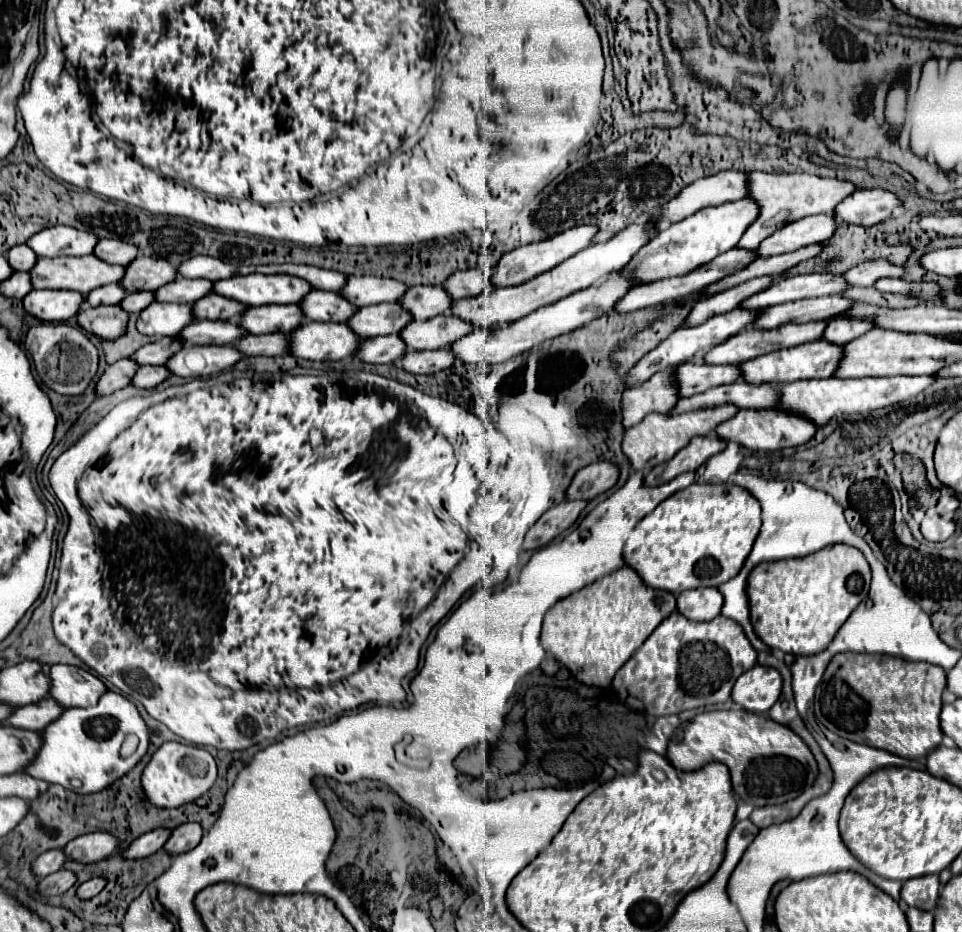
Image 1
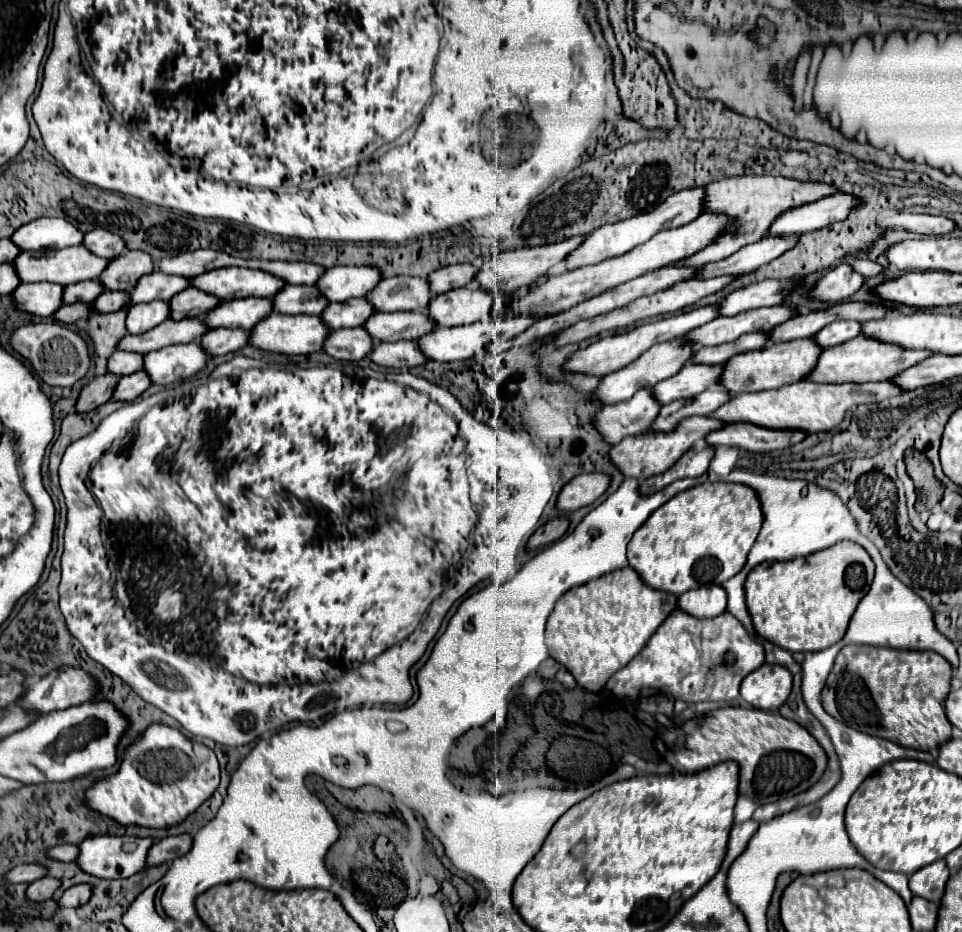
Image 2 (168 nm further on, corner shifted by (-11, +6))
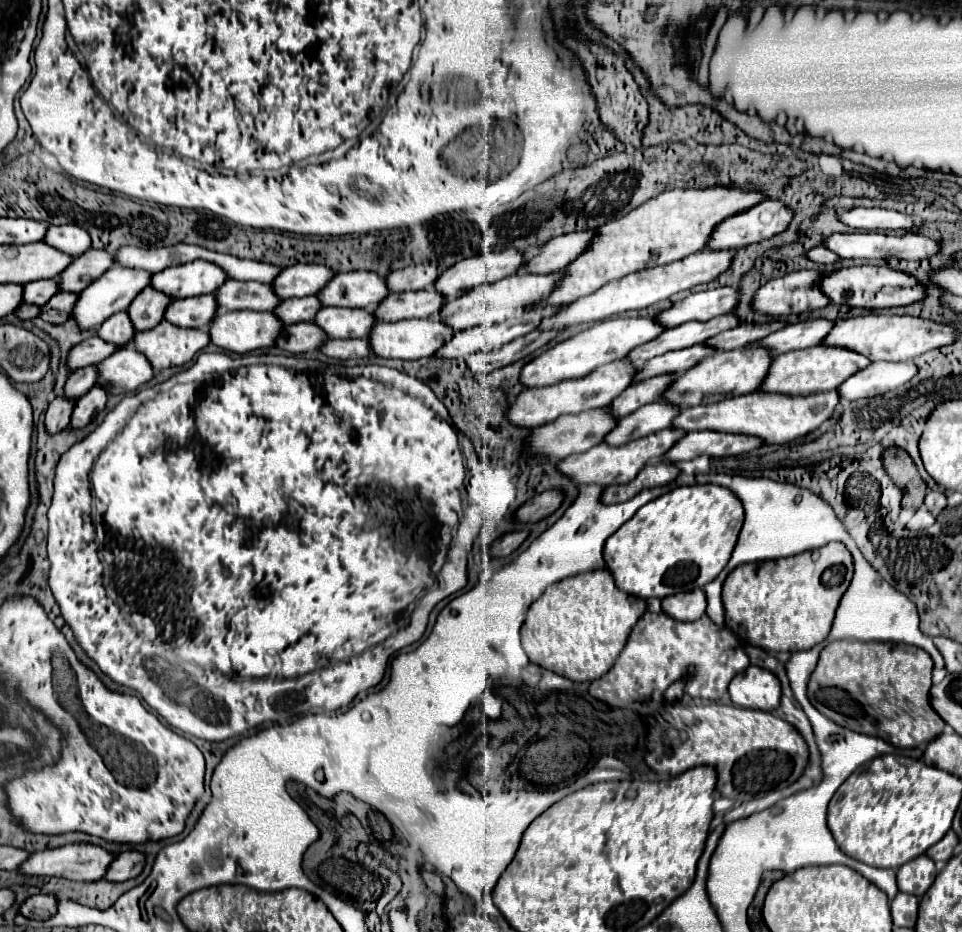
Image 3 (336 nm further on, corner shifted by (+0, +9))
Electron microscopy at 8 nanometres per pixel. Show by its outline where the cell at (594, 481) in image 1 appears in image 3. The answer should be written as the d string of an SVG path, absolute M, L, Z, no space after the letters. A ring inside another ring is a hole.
M557 490L537 494L529 502L517 508L515 520L517 522L539 522L545 516L549 516L551 512L555 512L561 506L561 500L563 500L563 494Z

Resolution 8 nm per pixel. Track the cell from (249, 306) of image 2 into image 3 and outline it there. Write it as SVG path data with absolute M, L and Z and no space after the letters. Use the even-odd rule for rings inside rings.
M207 294L207 296L173 300L165 310L165 320L181 328L207 330L215 314L217 314L215 296Z

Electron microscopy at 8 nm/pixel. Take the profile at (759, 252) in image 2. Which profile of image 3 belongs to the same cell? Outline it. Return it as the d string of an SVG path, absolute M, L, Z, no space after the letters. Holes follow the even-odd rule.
M705 250L705 252L695 252L693 256L685 256L685 260L677 260L673 264L663 264L661 268L645 268L645 272L633 272L629 276L623 276L621 280L613 280L605 284L605 288L599 288L597 292L583 296L569 306L565 306L561 312L549 316L549 320L541 320L539 330L553 330L557 328L559 332L577 326L583 322L599 322L605 318L611 318L615 314L623 314L629 310L643 310L655 302L667 300L675 296L677 292L689 290L697 284L711 282L713 276L719 276L729 268L733 260L733 250Z

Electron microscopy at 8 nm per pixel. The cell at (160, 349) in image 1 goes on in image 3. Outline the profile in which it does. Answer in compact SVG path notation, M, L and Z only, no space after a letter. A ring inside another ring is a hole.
M87 366L87 368L79 368L75 370L63 388L63 396L67 400L77 400L81 398L85 392L89 392L89 388L95 386L97 380L97 366Z

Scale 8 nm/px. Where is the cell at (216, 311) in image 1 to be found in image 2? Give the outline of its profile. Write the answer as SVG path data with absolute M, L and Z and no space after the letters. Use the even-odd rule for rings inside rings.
M190 287L190 291L182 291L172 297L172 301L170 301L172 315L170 317L172 319L186 319L186 317L204 319L204 315L208 315L208 311L212 311L212 307L216 307L216 305L220 305L220 299L200 291L196 287Z

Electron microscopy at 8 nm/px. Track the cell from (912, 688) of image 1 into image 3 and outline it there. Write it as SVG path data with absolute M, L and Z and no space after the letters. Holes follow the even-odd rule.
M853 640L829 642L821 650L819 664L809 678L809 700L821 714L849 730L883 738L897 748L913 748L937 738L945 726L929 704L931 668L931 656L917 646ZM855 702L859 702L863 716L855 716Z

